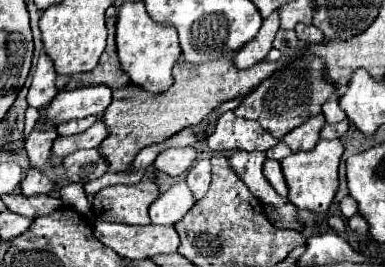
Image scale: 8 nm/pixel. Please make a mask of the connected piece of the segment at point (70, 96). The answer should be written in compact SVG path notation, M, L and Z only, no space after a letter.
M104 84L98 86L84 86L76 90L60 90L56 98L50 102L44 118L50 124L60 124L64 120L76 120L84 116L98 116L112 102L112 88Z

